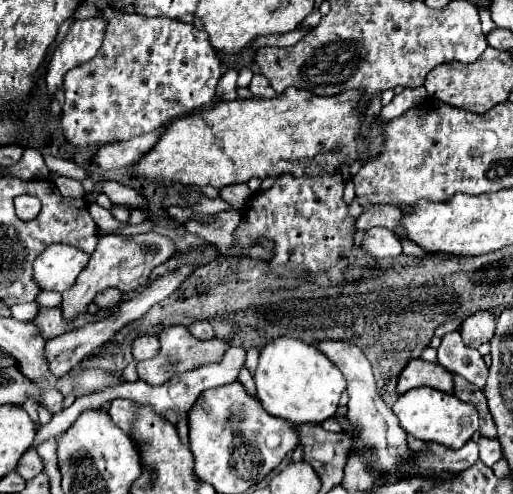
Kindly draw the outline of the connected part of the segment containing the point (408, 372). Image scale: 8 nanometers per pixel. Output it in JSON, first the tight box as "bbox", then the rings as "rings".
{"bbox":[397,358,453,394],"rings":[[[411,358],[411,362],[403,368],[397,380],[397,394],[405,394],[411,388],[429,386],[441,392],[453,392],[453,378],[439,364],[425,362],[421,358]]]}

